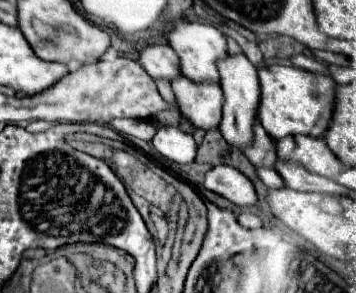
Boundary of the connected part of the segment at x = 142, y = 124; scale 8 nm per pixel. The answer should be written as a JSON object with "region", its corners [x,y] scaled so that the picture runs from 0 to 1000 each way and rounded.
{"region":[[[315,410],[309,430],[343,464],[382,464],[399,478],[421,478],[444,444],[421,410]]]}

